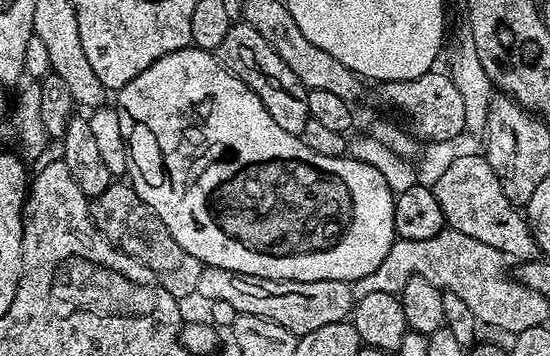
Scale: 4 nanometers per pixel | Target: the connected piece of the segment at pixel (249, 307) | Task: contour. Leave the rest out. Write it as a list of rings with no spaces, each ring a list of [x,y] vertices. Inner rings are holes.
[[[205,266],[202,269],[197,294],[205,297],[206,303],[215,301],[230,303],[238,314],[266,318],[298,336],[315,332],[315,328],[324,328],[327,324],[346,321],[353,313],[355,301],[352,285],[339,280],[307,280],[306,282],[271,280],[214,266]]]

